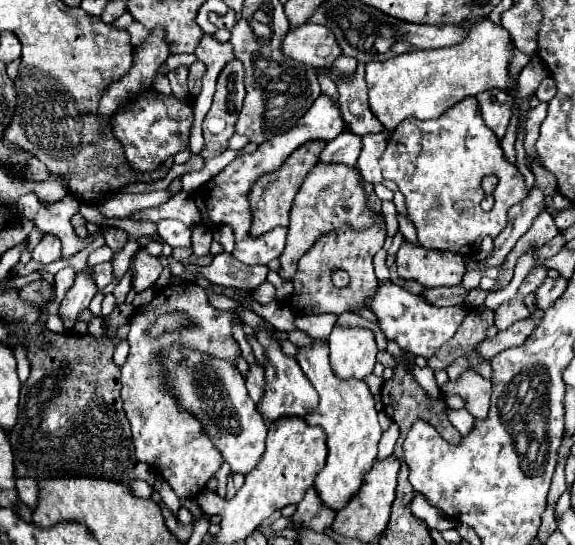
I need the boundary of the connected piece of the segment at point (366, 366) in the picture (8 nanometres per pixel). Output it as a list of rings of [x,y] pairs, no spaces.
[[[334,328],[328,336],[330,366],[340,380],[364,380],[376,364],[374,332],[366,328]]]

